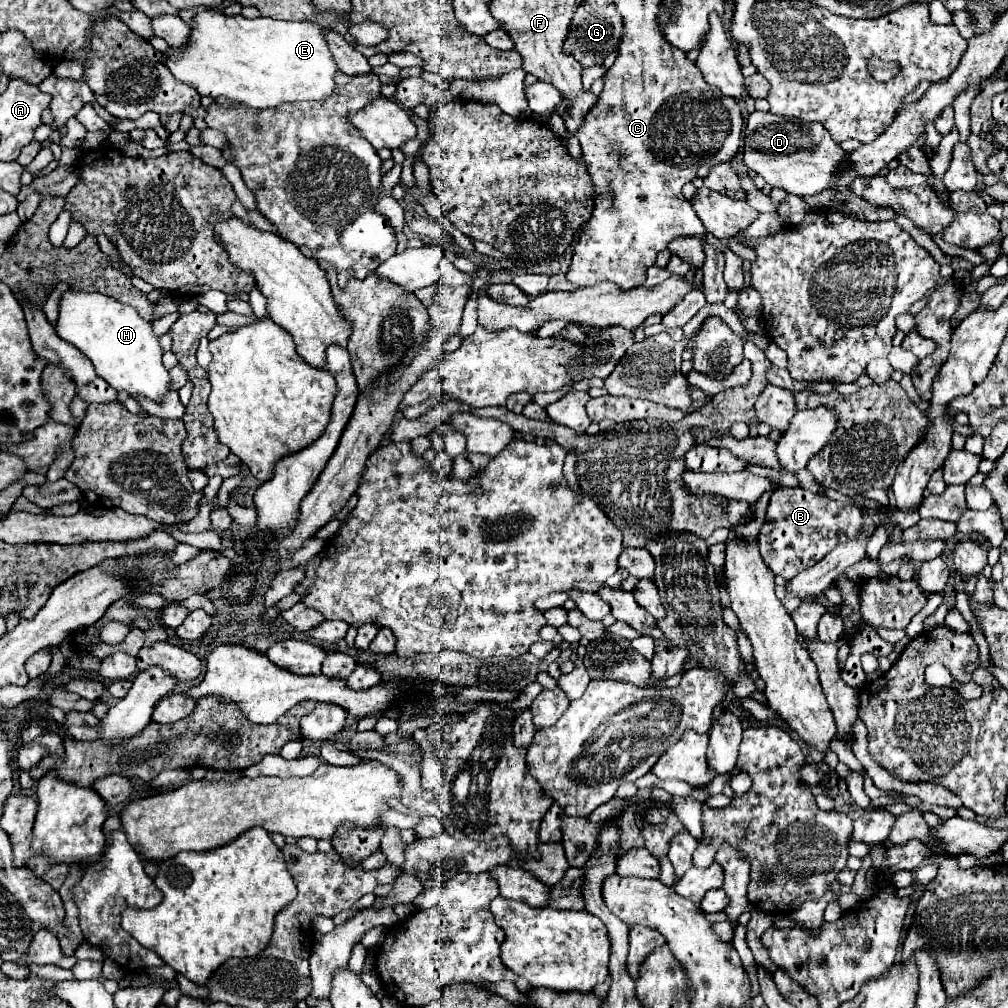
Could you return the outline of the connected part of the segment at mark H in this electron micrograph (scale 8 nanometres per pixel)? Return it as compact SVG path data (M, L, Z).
M65 292L59 304L55 330L61 340L83 352L93 362L97 376L101 376L117 392L143 396L161 404L165 394L173 390L169 370L161 362L163 350L159 336L153 332L151 322L143 320L133 308L105 294Z

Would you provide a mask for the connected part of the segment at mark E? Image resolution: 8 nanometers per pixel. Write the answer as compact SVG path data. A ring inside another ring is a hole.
M205 10L195 16L189 46L183 50L175 50L177 56L169 56L167 66L173 76L193 86L201 96L225 96L231 102L251 108L275 108L281 102L297 100L323 100L325 96L331 96L335 92L335 74L339 72L337 62L329 52L325 34L327 28L317 22L279 20L271 16L247 20L243 16L225 16L215 10Z

